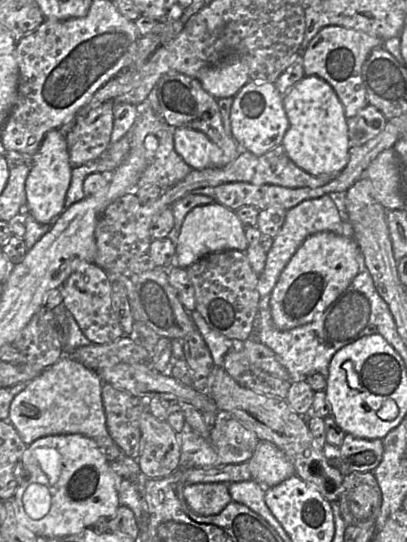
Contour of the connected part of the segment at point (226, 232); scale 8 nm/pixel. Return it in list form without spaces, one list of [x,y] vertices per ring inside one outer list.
[[[216,202],[197,206],[187,214],[181,225],[176,245],[176,266],[187,269],[208,254],[228,250],[246,251],[248,245],[245,227],[235,211]]]

